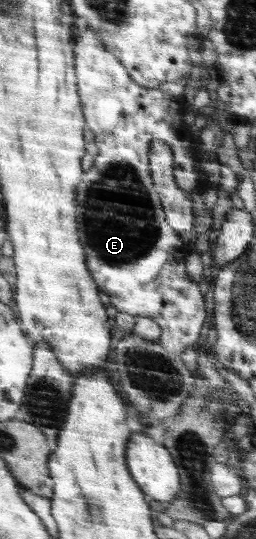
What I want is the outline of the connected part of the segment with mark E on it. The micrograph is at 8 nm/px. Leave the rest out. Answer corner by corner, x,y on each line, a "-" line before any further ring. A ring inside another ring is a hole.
77,27
74,50
78,50
78,86
82,86
82,102
86,102
86,126
94,133
94,142
100,150
100,154
94,157
94,166
84,172
82,183
76,190
77,232
79,242
84,242
86,266
94,282
107,293
111,305
118,312
151,318
161,328
161,338
157,343
168,352
186,354
190,346
203,342
202,330
206,330
206,322
210,322
210,310
206,310
206,294
202,294
202,286
188,277
184,260
174,260
178,249
183,249
183,242
181,234
166,222
158,192
151,180
148,154
152,140
160,140
170,146
175,165
174,179
188,198
194,189
205,192
209,188
205,172
198,174
198,166
194,166
195,146
200,141
194,137
193,129
185,124
188,106
186,86
190,86
190,79
194,79
195,75
164,81
154,88
140,86
130,78
125,65
102,46
100,38
90,28
82,32
-
168,266
180,266
182,276
158,276
162,270
168,272

